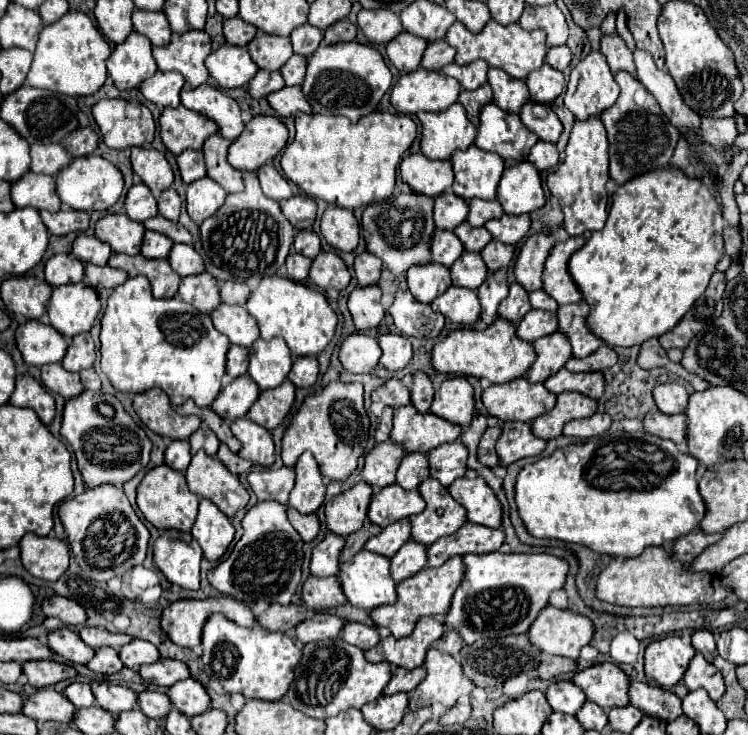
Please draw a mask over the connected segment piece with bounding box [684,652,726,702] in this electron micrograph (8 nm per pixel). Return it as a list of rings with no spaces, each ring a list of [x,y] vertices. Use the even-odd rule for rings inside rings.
[[[700,652],[692,658],[692,662],[690,662],[690,666],[688,666],[686,674],[684,674],[684,684],[686,684],[688,690],[704,688],[714,702],[720,700],[724,696],[724,692],[726,692],[724,678],[722,678],[720,670],[714,664],[706,662]]]

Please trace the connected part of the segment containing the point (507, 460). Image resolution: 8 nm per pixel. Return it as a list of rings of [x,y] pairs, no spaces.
[[[506,422],[502,426],[502,434],[496,442],[496,452],[502,466],[510,466],[516,460],[538,456],[546,448],[544,440],[538,440],[530,432],[530,424]]]

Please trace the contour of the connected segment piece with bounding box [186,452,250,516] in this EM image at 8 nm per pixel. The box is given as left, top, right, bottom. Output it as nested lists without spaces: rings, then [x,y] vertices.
[[[206,452],[192,456],[186,470],[186,482],[190,492],[212,500],[226,516],[234,516],[248,504],[250,498],[238,476],[230,474],[216,456],[206,456]]]

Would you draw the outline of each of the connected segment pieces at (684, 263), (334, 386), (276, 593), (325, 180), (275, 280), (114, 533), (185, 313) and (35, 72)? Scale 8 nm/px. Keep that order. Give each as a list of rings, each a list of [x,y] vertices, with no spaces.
[[[658,168],[658,172],[636,176],[630,184],[616,188],[604,230],[594,232],[568,260],[570,276],[590,306],[586,318],[588,330],[610,348],[630,348],[672,330],[706,292],[710,276],[724,256],[722,232],[720,202],[702,180],[690,180],[678,168]]]
[[[340,380],[330,382],[318,394],[308,394],[292,416],[290,426],[282,438],[282,460],[286,466],[294,466],[302,452],[312,452],[320,472],[328,480],[346,480],[358,466],[358,458],[364,454],[368,442],[370,420],[364,410],[362,384],[344,384]]]
[[[258,502],[242,518],[244,534],[236,542],[230,556],[220,562],[212,574],[208,572],[208,582],[222,594],[232,596],[248,606],[254,606],[258,600],[268,604],[290,604],[292,594],[300,584],[300,566],[302,566],[302,538],[292,528],[286,518],[286,508],[274,502]]]
[[[370,112],[352,124],[346,116],[296,114],[296,138],[282,154],[282,170],[302,192],[342,208],[366,206],[392,194],[396,168],[416,138],[416,124],[406,114]]]
[[[280,276],[264,278],[258,284],[258,288],[250,294],[246,302],[246,310],[256,318],[260,336],[264,340],[270,340],[274,336],[284,338],[294,358],[318,356],[332,340],[338,322],[338,316],[334,314],[322,292]]]
[[[110,484],[90,488],[76,498],[64,500],[58,508],[58,516],[68,534],[74,558],[92,580],[108,582],[110,578],[124,576],[132,566],[144,562],[150,532],[134,514],[122,488]]]
[[[146,276],[128,278],[124,284],[114,288],[114,292],[108,298],[108,306],[104,310],[102,330],[100,330],[102,372],[108,376],[110,384],[120,392],[138,394],[150,388],[162,388],[168,394],[174,408],[184,404],[188,398],[192,398],[194,404],[200,408],[210,406],[222,386],[228,348],[230,348],[230,340],[226,340],[226,336],[222,336],[212,326],[210,314],[198,312],[194,306],[182,302],[178,296],[168,300],[154,298]]]
[[[66,12],[58,22],[44,26],[34,62],[28,72],[28,84],[34,88],[50,88],[52,92],[66,92],[66,96],[90,96],[100,90],[106,80],[106,58],[110,46],[98,32],[94,22],[84,12]]]

